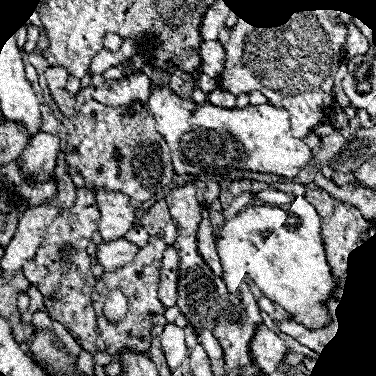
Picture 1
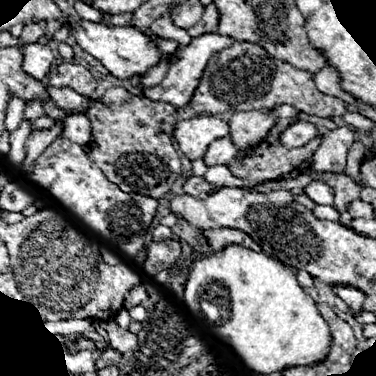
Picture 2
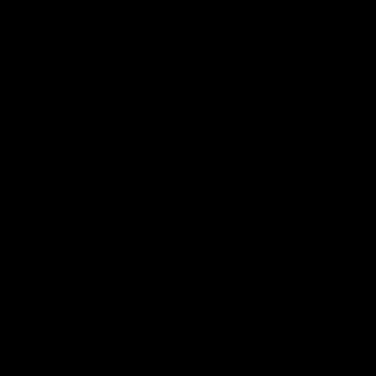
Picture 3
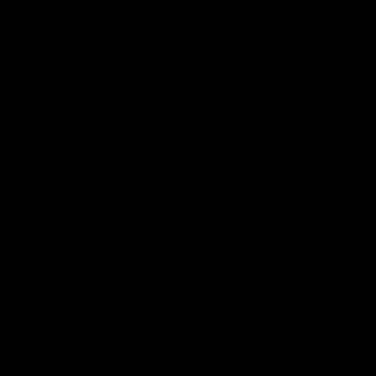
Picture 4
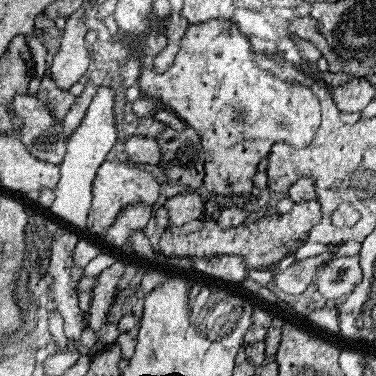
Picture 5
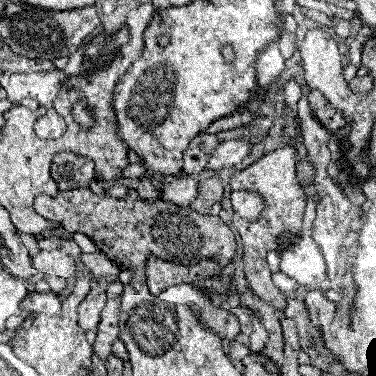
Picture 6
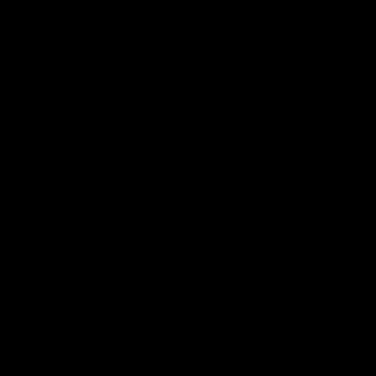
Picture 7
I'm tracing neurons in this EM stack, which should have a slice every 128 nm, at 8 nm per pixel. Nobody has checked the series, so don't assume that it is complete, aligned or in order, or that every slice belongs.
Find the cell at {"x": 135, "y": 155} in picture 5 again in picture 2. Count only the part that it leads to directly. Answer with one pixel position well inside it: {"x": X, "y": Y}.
{"x": 189, "y": 63}

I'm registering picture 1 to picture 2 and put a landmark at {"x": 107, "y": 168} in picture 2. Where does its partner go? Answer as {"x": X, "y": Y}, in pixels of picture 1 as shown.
{"x": 147, "y": 133}

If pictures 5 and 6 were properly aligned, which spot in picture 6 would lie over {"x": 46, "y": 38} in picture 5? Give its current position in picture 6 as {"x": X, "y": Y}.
{"x": 340, "y": 27}

